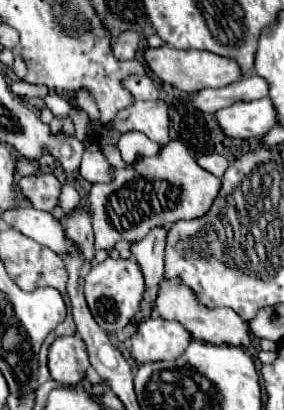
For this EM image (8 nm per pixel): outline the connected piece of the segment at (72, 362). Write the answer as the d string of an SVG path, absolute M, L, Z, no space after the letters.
M80 335L60 337L50 345L48 369L54 381L62 385L76 385L84 379L88 367L88 353Z

